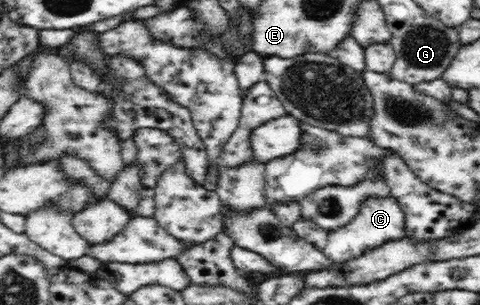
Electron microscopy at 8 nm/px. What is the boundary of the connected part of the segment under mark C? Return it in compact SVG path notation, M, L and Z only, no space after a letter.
M368 197L359 210L359 214L344 228L328 233L323 254L330 260L342 264L391 240L400 240L408 236L408 229L405 228L405 210L402 210L401 202L396 201L394 197Z

